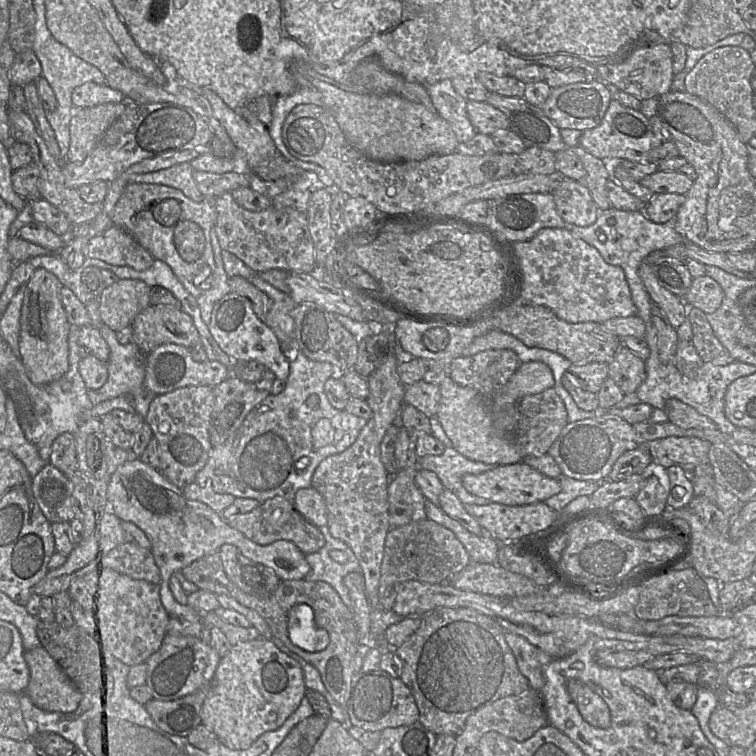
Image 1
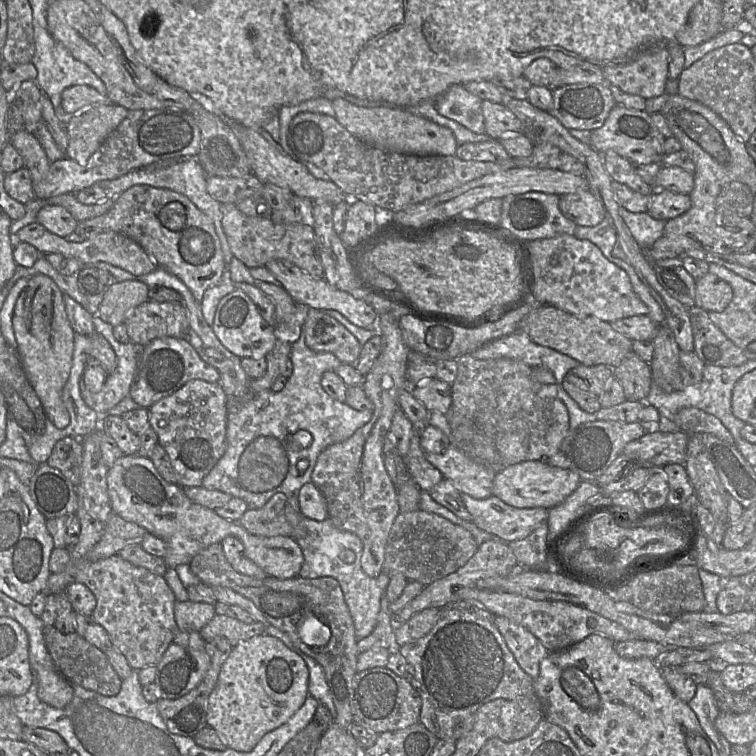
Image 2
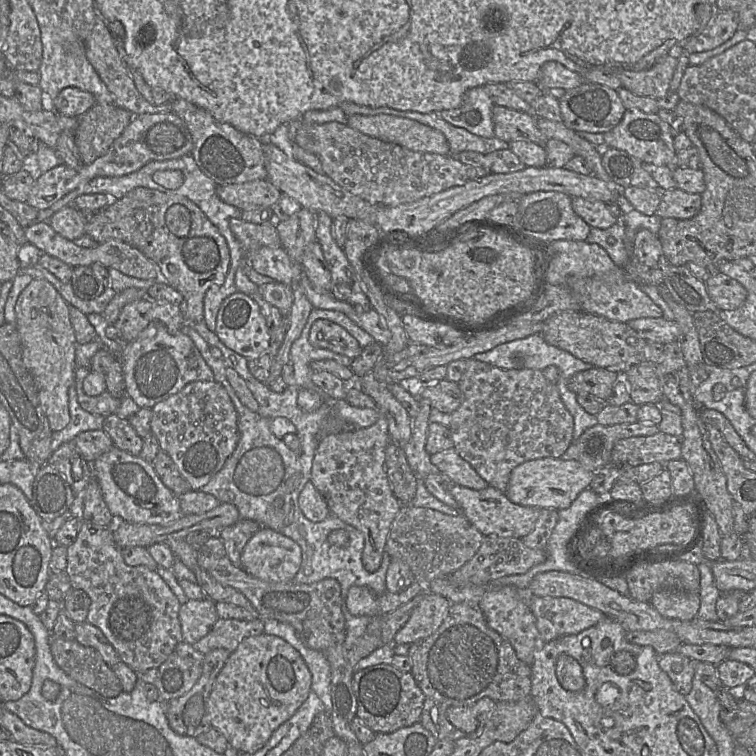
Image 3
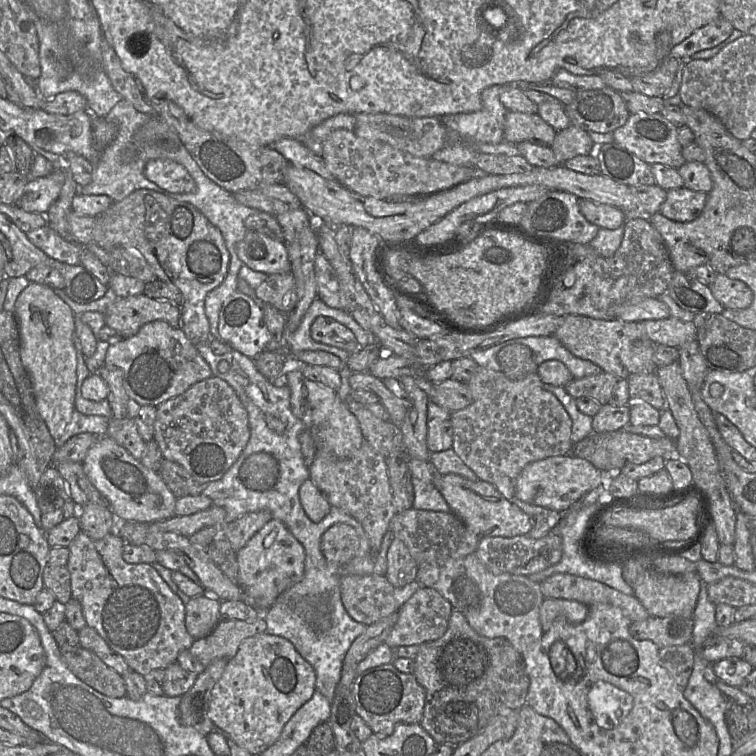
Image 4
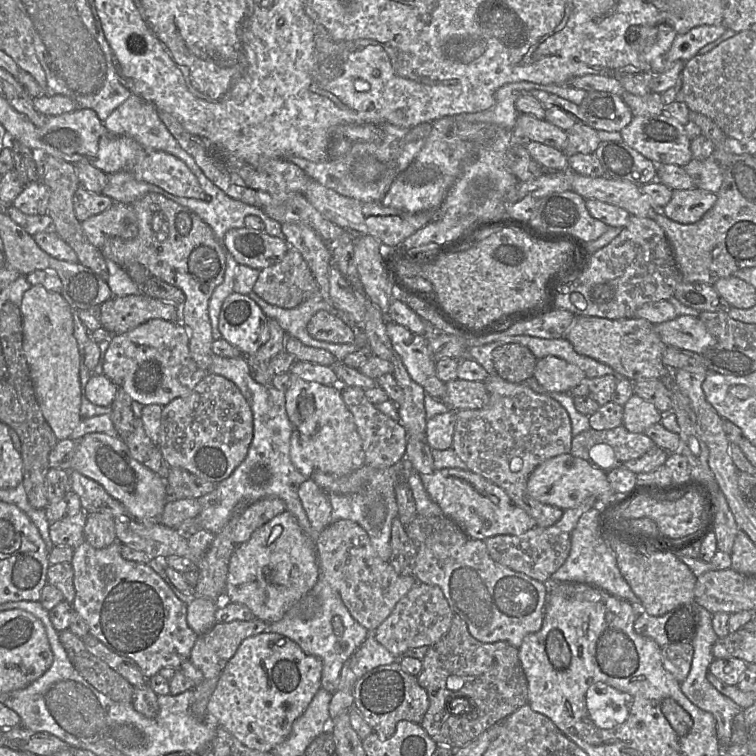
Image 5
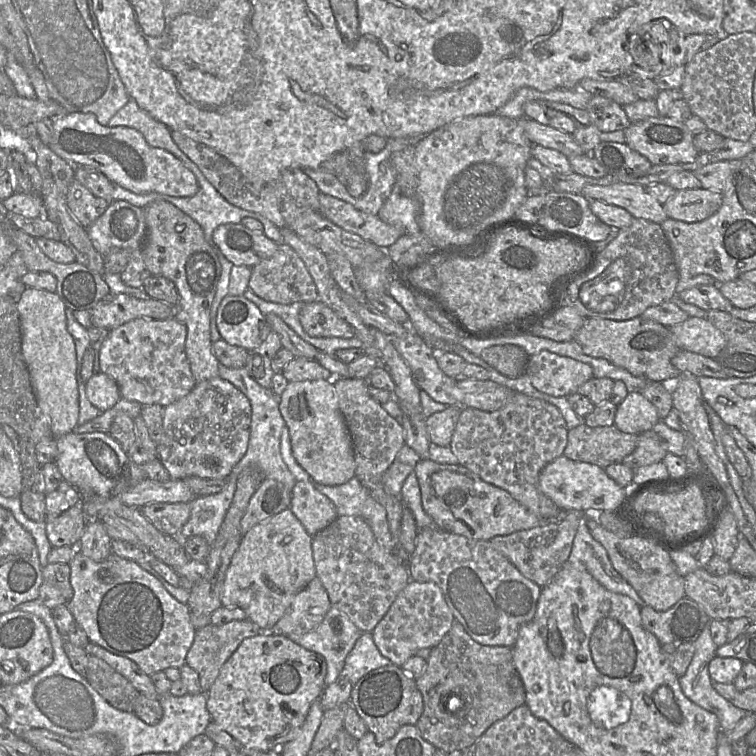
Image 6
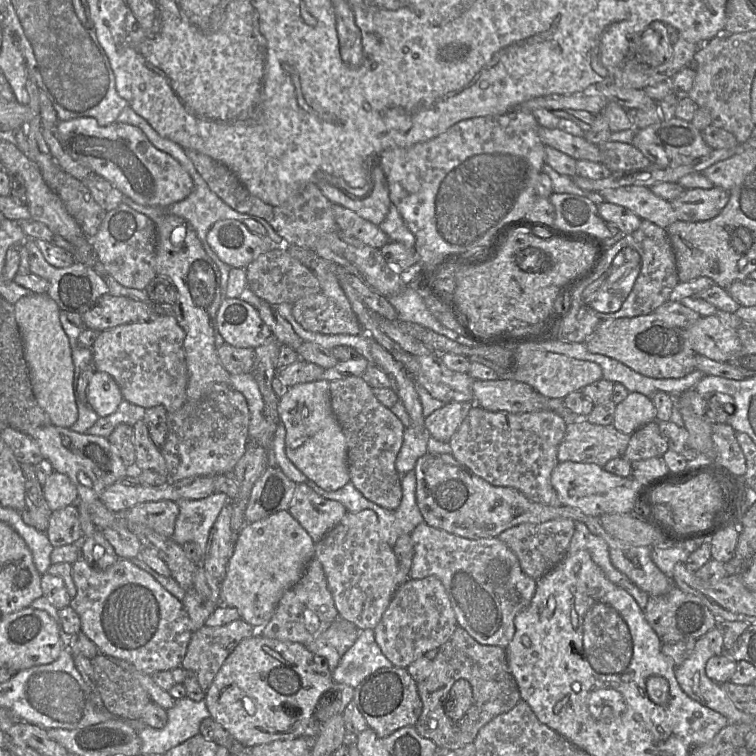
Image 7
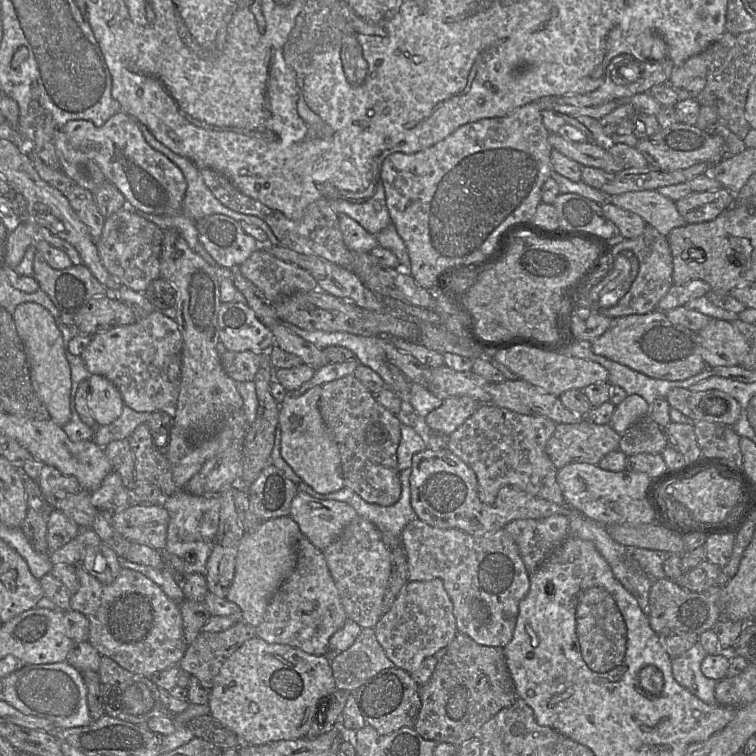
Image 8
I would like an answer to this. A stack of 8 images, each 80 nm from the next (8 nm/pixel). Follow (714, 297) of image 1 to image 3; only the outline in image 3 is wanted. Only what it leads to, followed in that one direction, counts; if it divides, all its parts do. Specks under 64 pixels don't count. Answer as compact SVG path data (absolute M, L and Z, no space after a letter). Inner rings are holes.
M718 272L706 282L706 289L718 310L735 310L746 300L747 291L737 280Z

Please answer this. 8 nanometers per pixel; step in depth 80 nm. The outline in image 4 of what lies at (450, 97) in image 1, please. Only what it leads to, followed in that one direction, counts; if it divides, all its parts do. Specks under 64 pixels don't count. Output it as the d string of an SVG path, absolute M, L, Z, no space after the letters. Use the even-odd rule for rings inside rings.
M493 85L483 90L481 110L441 117L450 136L459 135L460 139L474 144L498 144L504 141L508 110L500 100L501 86Z

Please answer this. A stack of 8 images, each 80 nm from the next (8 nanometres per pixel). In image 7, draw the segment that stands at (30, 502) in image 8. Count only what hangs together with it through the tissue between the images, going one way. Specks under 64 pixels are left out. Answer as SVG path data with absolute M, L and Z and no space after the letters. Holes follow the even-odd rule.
M23 463L25 478L25 505L21 511L23 521L41 532L46 532L52 510L43 493L43 485L40 484L34 469L34 465Z

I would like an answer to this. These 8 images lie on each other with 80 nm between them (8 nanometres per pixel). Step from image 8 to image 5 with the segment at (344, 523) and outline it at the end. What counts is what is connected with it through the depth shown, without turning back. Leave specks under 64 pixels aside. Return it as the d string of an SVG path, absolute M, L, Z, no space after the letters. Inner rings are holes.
M312 478L300 485L298 495L313 529L320 532L331 523L332 506L328 494Z

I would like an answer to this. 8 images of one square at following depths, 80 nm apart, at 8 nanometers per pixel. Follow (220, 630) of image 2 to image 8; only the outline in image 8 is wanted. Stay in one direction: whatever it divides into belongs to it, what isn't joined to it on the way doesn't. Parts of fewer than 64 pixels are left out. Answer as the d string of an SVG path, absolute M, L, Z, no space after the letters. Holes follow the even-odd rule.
M237 621L222 632L202 632L190 643L178 663L181 670L195 676L209 692L222 664L245 641L255 637L255 628Z

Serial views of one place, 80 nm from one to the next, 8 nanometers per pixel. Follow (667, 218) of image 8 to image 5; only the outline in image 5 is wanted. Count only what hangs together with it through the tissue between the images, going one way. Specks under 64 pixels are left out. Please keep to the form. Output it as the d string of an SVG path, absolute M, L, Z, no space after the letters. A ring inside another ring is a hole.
M573 172L572 191L584 199L596 199L625 209L630 215L654 220L659 209L643 195L638 185L606 177L590 177Z

